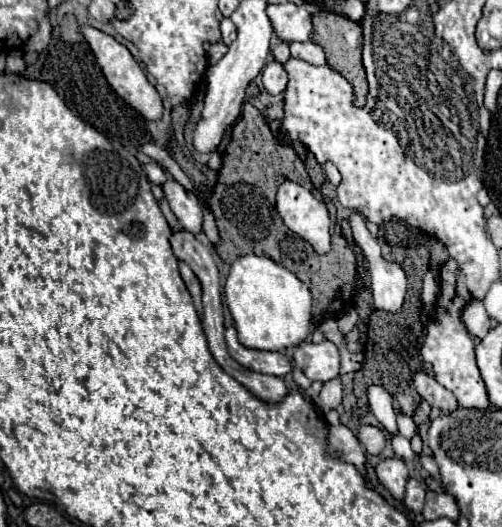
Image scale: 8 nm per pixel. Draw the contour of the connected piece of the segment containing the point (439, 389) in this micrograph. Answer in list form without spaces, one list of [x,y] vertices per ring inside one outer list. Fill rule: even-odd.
[[[415,372],[413,386],[419,392],[419,396],[423,400],[427,400],[431,406],[441,408],[443,412],[457,408],[457,400],[453,398],[453,394],[449,394],[449,390],[445,390],[433,376],[429,376],[425,372]]]

